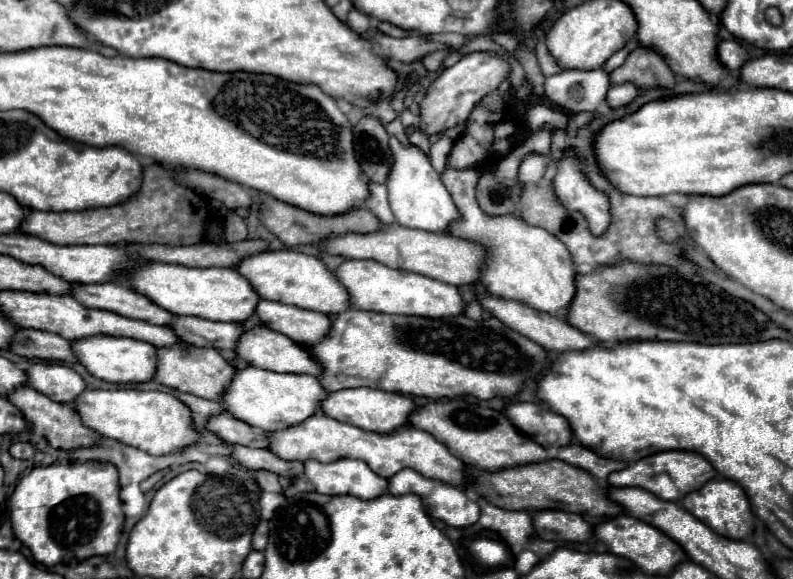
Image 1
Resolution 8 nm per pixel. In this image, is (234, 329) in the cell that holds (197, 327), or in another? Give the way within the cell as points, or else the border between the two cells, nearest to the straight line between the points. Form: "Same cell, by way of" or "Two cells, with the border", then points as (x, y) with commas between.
Same cell, by way of (216, 328)

